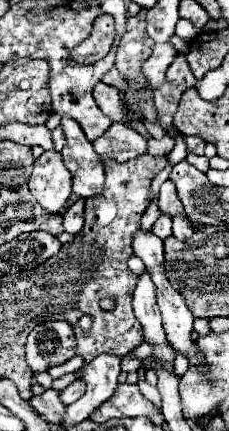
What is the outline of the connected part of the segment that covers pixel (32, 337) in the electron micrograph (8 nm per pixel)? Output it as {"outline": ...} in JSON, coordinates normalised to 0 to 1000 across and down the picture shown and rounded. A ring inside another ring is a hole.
{"outline":[[[197,745],[118,782],[118,842],[162,861],[275,847],[328,824],[328,773],[293,745]]]}

